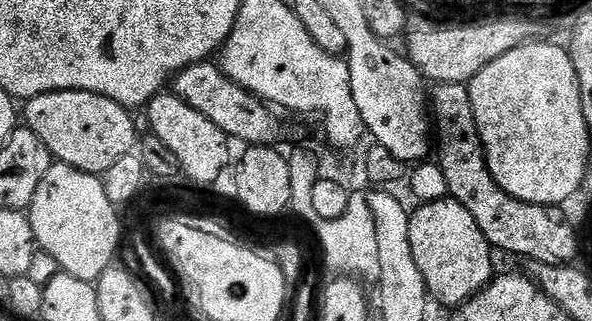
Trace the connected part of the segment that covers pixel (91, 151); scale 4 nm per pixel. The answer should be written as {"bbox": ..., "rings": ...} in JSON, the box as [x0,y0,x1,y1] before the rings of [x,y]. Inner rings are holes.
{"bbox":[23,91,139,175],"rings":[[[55,91],[30,97],[23,105],[23,121],[47,143],[47,151],[51,151],[54,159],[84,173],[104,175],[123,155],[134,152],[139,145],[134,114],[115,103],[115,99],[91,91]]]}

